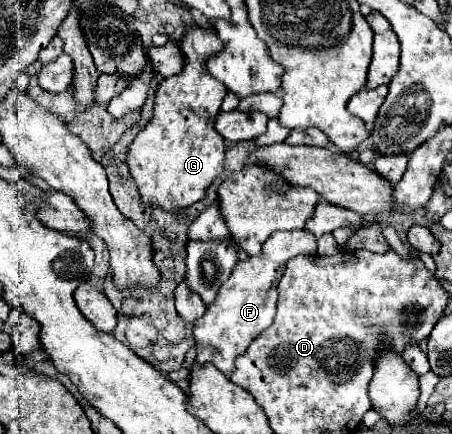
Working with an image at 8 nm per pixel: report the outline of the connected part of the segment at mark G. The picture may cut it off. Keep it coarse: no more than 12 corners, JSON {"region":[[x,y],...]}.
{"region":[[187,25],[127,163],[141,199],[179,211],[221,175],[207,71],[213,25]]}

